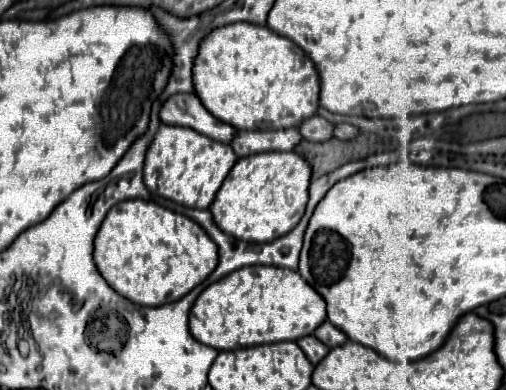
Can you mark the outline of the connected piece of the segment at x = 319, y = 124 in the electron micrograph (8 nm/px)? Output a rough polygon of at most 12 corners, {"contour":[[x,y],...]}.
{"contour":[[310,116],[298,126],[304,140],[326,142],[332,124]]}

